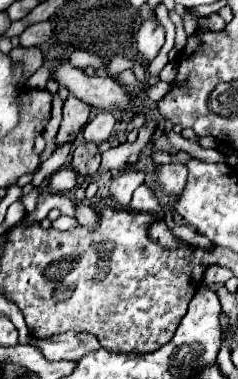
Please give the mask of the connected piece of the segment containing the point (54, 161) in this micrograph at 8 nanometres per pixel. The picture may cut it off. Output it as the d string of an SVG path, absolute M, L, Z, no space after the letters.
M62 146L60 150L56 150L56 154L52 154L40 168L38 168L38 172L34 174L34 178L32 178L32 186L34 188L40 188L42 186L42 182L46 182L46 178L50 178L66 160L68 160L68 154L70 154L70 146Z

